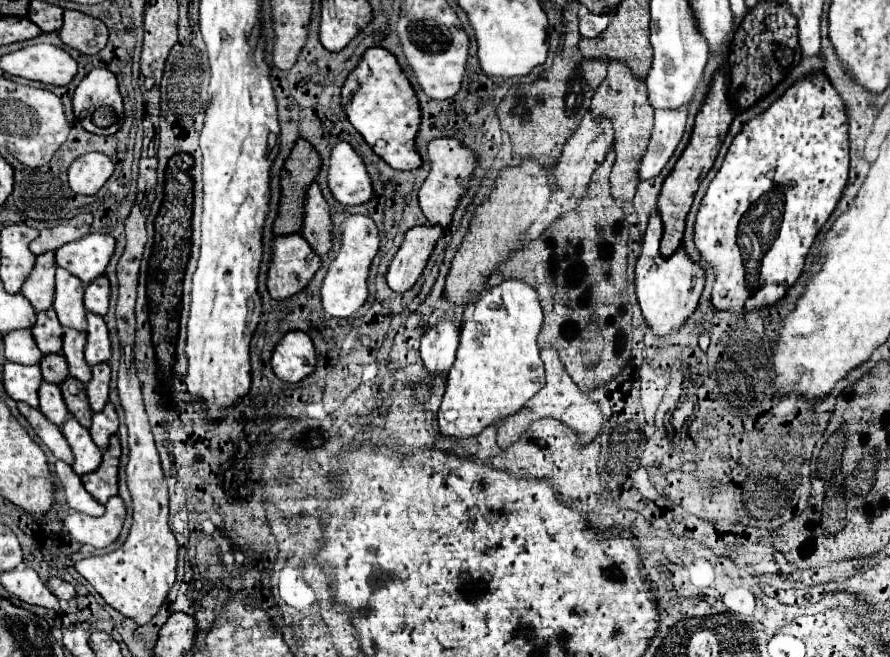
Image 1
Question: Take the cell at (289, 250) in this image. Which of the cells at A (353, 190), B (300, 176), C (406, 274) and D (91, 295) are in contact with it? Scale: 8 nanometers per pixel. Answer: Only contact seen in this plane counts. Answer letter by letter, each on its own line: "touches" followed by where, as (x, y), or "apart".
A: apart
B: touches (288, 234)
C: apart
D: apart

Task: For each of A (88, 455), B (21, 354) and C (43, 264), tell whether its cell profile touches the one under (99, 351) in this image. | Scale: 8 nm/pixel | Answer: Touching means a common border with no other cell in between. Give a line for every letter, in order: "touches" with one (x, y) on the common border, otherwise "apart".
A: apart
B: apart
C: apart

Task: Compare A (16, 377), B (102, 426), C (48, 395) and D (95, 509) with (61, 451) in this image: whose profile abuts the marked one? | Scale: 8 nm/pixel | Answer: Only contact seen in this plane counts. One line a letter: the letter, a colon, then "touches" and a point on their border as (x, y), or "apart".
A: touches (27, 404)
B: apart
C: touches (48, 418)
D: touches (64, 461)

